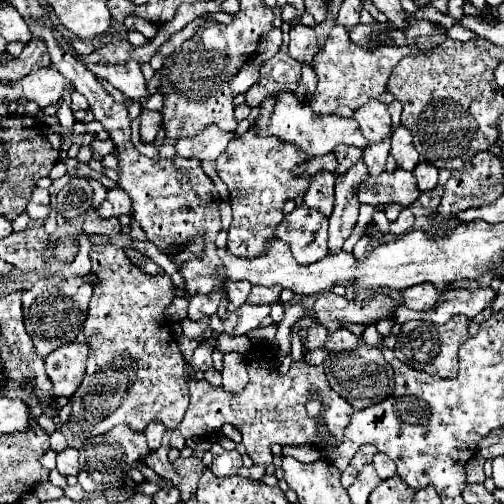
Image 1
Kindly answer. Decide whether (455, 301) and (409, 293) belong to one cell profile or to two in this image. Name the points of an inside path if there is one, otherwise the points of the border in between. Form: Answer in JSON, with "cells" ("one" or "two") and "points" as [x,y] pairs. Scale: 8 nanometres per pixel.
{"cells":"two","points":[[401,303],[403,305],[406,305],[410,310],[431,310],[432,308],[437,307],[439,301],[442,298],[444,298],[446,291]]}

